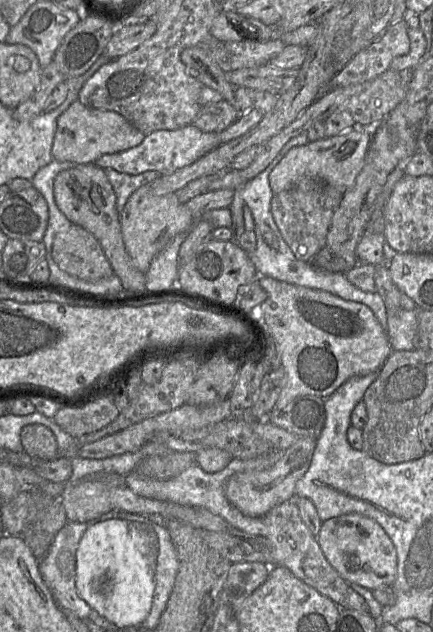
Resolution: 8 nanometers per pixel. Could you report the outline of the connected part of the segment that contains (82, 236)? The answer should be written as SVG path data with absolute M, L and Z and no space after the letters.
M75 224L55 235L51 255L62 271L81 280L98 281L114 274L98 240Z

